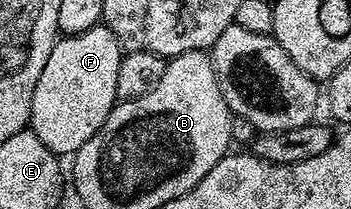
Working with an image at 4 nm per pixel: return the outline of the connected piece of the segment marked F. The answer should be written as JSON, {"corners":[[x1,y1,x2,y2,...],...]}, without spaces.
{"corners":[[104,25,79,35,67,35,55,43,52,53,48,53,44,73,36,81,28,124,49,151,59,157,73,156,104,125,108,113,119,102,116,73,120,73,123,54,116,37]]}

